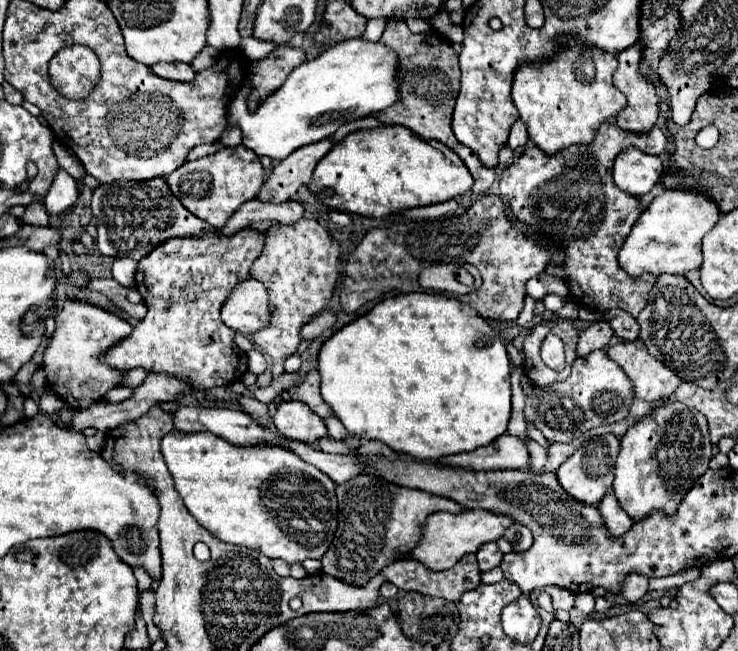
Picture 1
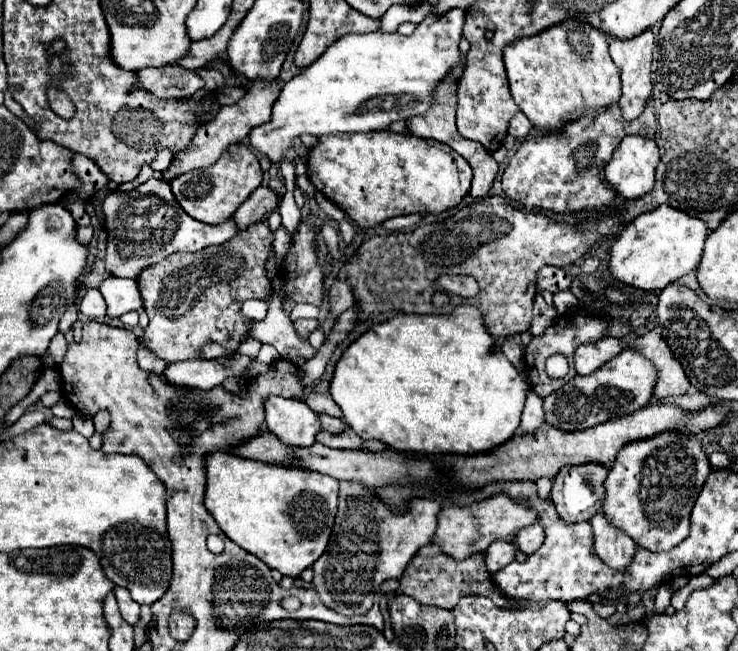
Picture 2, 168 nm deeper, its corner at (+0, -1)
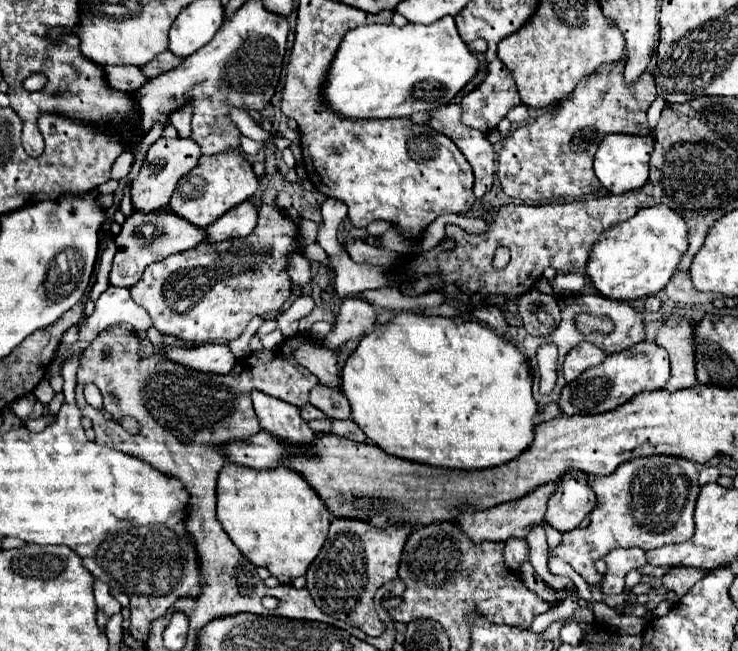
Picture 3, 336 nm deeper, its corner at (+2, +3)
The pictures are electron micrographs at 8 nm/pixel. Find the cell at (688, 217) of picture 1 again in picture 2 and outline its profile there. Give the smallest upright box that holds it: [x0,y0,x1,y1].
[609,206,705,292]

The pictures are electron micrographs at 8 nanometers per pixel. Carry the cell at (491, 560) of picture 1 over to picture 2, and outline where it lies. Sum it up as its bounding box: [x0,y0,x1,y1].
[487,540,517,574]

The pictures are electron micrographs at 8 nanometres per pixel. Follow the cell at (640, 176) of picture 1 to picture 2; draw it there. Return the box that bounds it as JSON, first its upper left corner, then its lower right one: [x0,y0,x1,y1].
[605,136,659,200]

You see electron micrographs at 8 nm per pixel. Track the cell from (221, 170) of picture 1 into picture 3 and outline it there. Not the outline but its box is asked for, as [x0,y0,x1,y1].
[169,150,259,228]

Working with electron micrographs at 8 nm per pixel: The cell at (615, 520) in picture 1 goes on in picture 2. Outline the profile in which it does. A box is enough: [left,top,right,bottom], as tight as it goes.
[591,514,635,570]

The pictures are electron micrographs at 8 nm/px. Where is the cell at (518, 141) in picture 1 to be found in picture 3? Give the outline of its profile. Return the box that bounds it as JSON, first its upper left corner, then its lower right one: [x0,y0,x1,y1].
[507,104,529,124]

